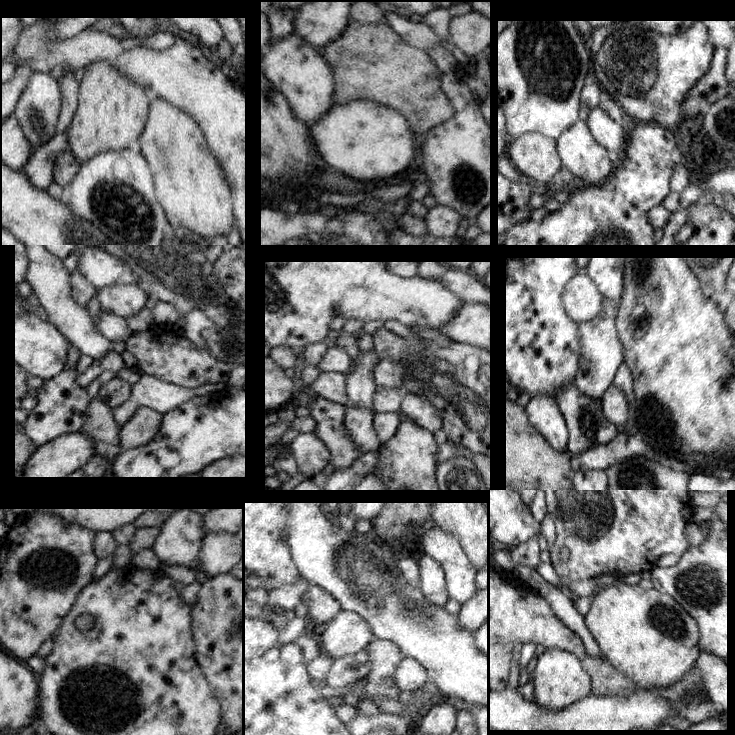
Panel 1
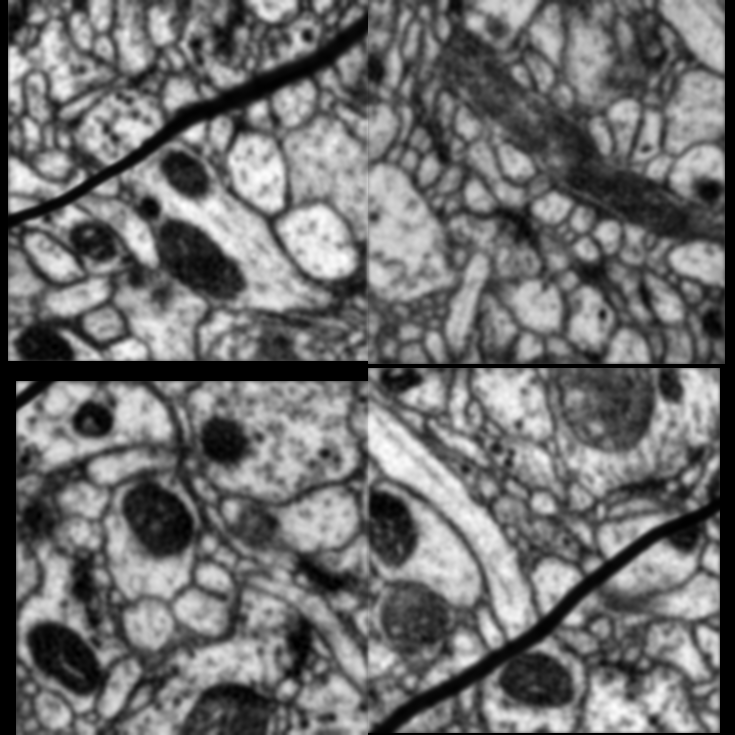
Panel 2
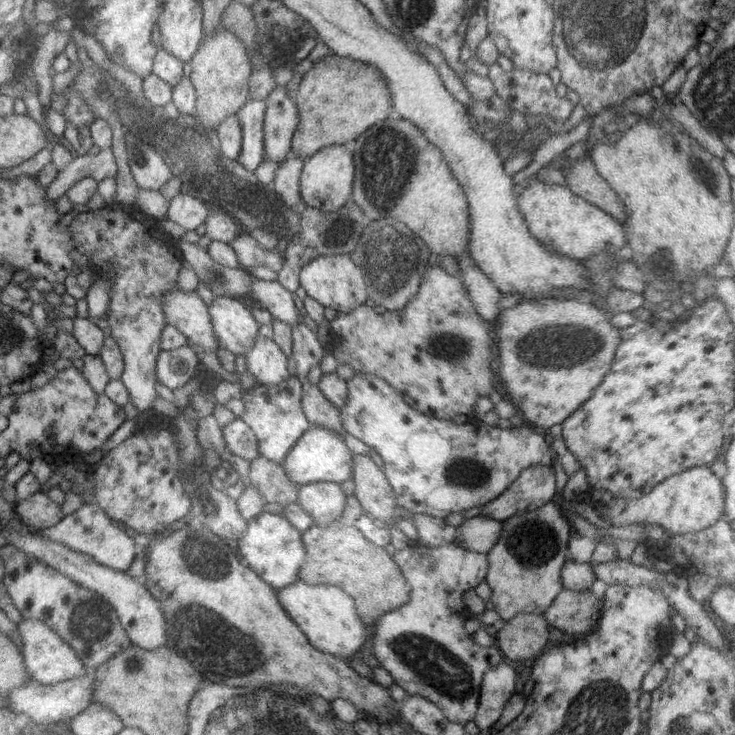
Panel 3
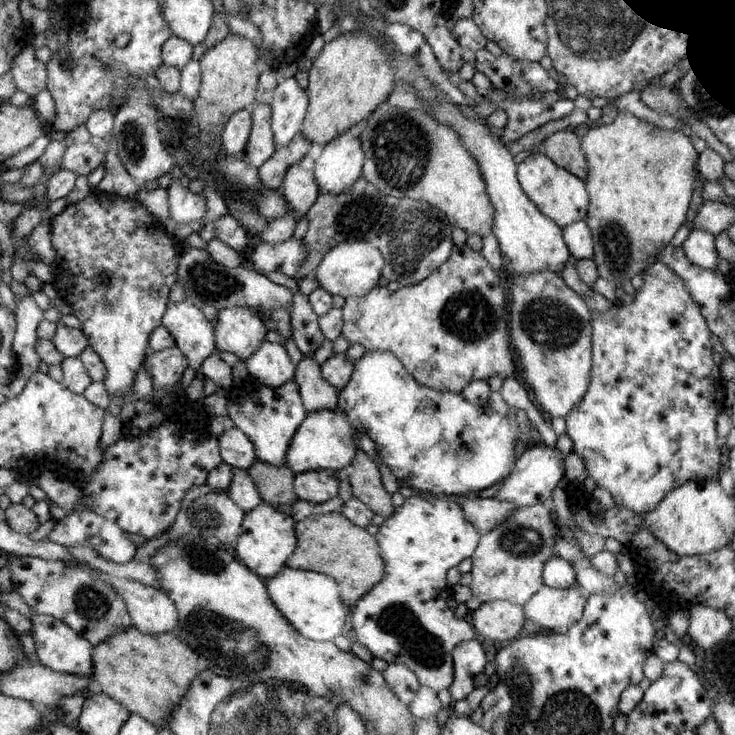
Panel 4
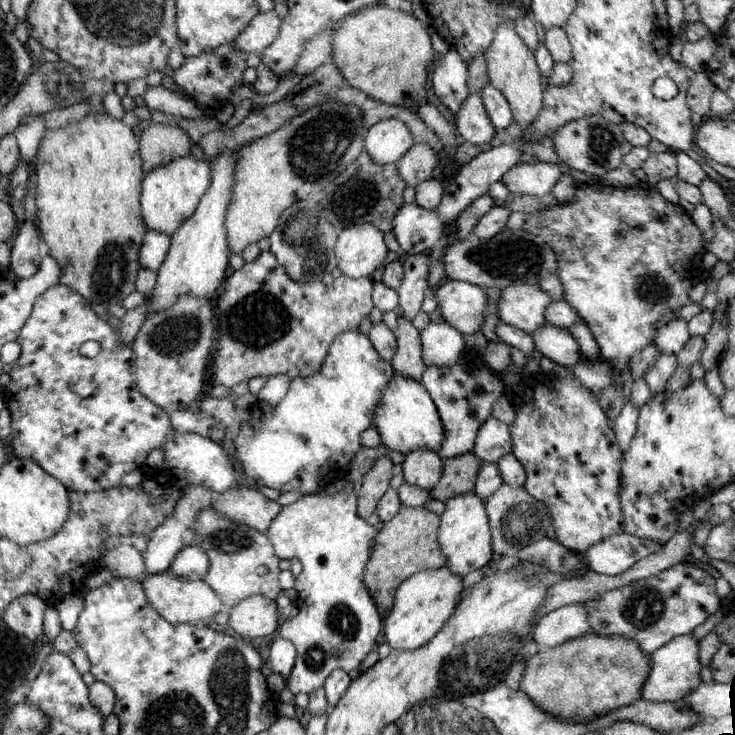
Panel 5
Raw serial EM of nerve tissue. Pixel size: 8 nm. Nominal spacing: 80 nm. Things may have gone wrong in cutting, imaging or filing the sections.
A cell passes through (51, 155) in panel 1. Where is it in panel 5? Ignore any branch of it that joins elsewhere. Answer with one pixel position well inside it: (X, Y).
(448, 79)

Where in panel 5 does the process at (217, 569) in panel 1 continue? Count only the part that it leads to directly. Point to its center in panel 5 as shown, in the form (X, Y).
(26, 253)

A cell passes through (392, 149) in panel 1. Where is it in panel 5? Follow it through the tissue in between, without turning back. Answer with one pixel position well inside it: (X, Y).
(420, 605)

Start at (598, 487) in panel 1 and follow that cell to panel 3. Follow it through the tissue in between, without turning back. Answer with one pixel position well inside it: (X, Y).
(94, 727)

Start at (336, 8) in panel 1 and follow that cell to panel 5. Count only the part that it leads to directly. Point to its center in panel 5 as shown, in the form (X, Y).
(421, 468)

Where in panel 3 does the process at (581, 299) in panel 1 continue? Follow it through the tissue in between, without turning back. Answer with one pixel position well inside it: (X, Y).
(38, 510)

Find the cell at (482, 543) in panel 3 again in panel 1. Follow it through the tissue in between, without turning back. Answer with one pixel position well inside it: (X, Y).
(474, 33)

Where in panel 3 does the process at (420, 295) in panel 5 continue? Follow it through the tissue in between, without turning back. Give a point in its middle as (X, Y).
(307, 347)

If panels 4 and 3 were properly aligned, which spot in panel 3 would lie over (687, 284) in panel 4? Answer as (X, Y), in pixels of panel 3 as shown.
(734, 307)

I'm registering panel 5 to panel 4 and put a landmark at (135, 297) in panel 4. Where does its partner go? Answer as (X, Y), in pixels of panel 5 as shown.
(603, 280)

